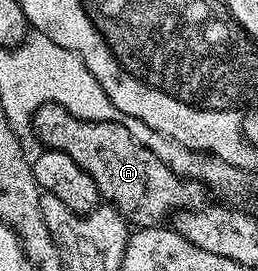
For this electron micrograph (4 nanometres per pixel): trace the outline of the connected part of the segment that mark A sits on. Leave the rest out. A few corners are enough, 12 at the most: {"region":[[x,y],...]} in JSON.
{"region":[[43,104],[32,128],[136,228],[205,207],[120,120]]}

